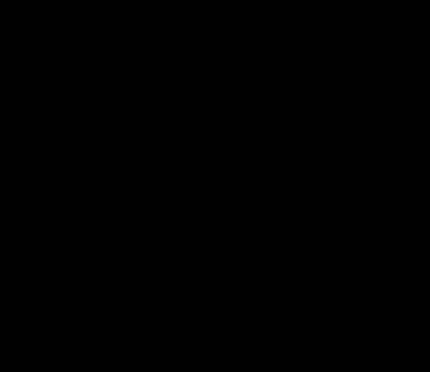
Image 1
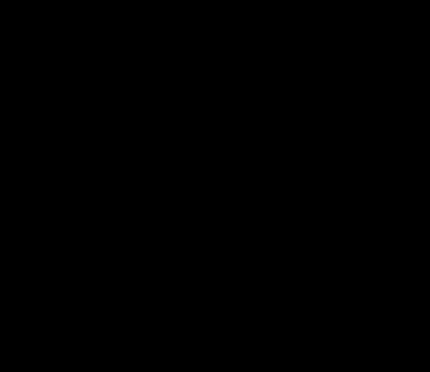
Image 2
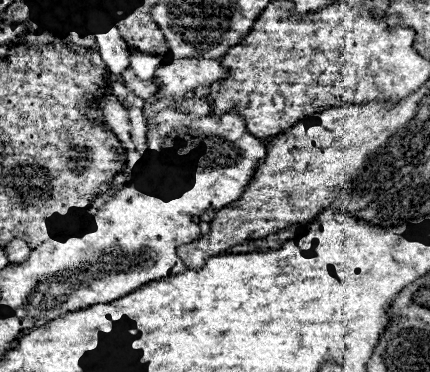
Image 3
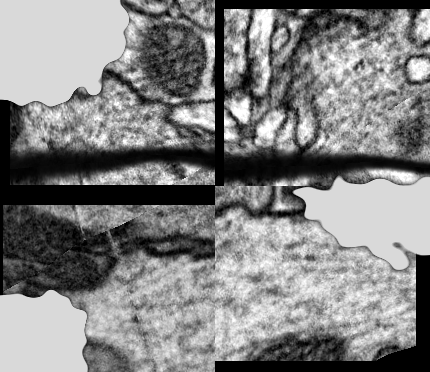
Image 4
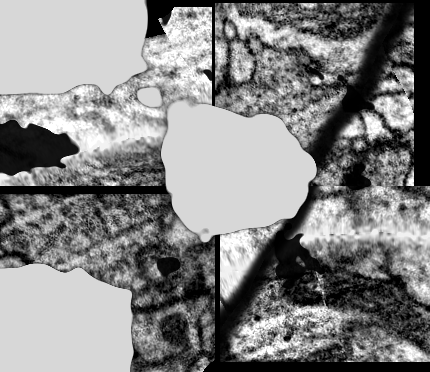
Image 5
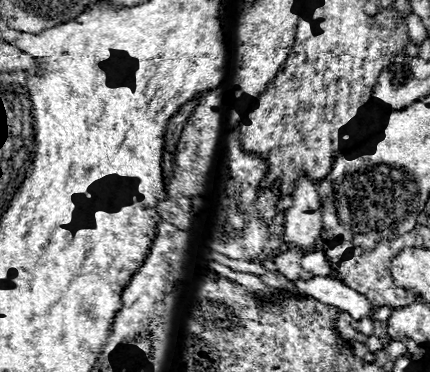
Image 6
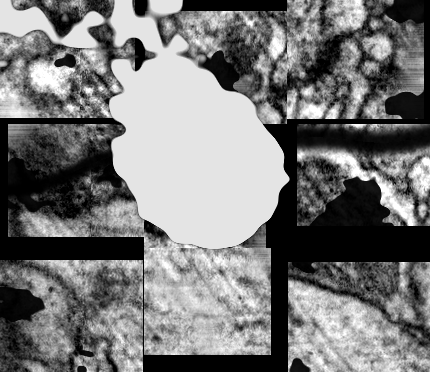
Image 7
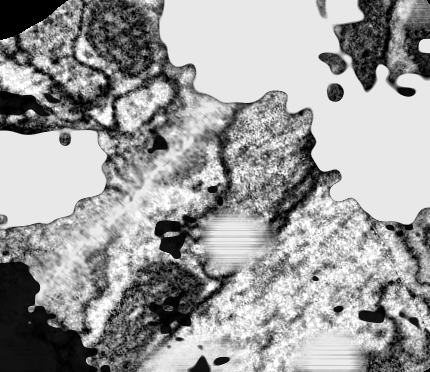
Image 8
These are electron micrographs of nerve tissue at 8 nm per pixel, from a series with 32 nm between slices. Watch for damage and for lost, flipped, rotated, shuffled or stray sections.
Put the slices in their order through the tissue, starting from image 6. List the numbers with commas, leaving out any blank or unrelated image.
6, 3, 4, 8, 5, 7

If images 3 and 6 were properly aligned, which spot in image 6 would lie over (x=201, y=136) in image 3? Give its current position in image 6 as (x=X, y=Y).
(x=229, y=201)

